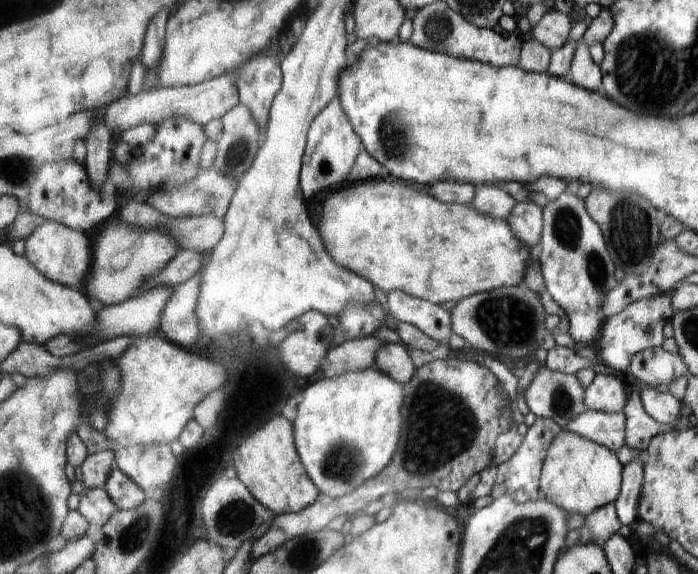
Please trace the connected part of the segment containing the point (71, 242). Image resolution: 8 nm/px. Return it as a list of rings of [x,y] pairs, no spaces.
[[[46,221],[25,238],[25,257],[51,281],[78,289],[78,284],[82,282],[92,262],[90,238],[84,236],[78,229],[54,221]]]

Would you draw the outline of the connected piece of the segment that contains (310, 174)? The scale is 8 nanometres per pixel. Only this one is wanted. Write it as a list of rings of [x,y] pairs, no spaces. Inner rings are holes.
[[[340,97],[334,98],[333,102],[316,116],[309,128],[304,166],[301,167],[300,174],[301,190],[306,192],[306,198],[312,198],[322,190],[336,188],[342,180],[346,183],[362,150],[364,150],[362,139],[354,132],[353,124],[342,108]]]

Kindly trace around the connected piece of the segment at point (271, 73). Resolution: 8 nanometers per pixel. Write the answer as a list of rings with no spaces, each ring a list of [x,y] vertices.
[[[272,53],[257,54],[241,68],[236,80],[240,103],[250,109],[261,129],[267,124],[272,101],[281,87],[281,60]]]

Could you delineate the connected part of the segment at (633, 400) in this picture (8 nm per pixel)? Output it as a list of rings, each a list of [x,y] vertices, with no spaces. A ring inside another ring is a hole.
[[[632,392],[629,397],[628,402],[625,404],[624,408],[625,414],[625,444],[630,448],[638,448],[638,450],[647,450],[648,445],[652,438],[657,434],[665,433],[674,430],[678,420],[674,423],[661,423],[655,421],[645,410],[641,401],[641,396],[639,392]]]

